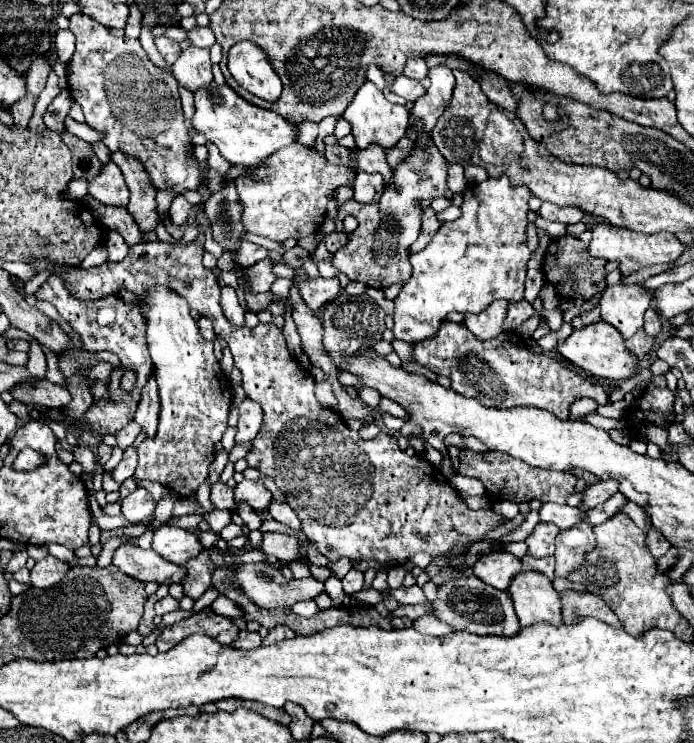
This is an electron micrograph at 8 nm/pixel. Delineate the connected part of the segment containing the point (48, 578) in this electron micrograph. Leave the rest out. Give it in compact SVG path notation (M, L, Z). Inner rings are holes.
M46 555L44 559L36 561L34 569L30 571L30 579L32 579L32 587L38 587L38 589L48 589L56 583L60 583L64 579L64 575L68 573L68 563L52 557L52 555Z

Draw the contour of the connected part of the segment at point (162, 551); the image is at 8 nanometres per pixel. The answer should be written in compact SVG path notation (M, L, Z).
M162 525L154 531L152 549L176 565L186 565L202 551L202 545L198 543L198 537L186 529Z

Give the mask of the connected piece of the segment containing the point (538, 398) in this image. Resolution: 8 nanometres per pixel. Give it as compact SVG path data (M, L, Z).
M444 321L436 337L414 345L412 357L416 363L424 365L436 375L450 377L454 391L460 391L466 397L474 397L486 407L544 407L558 419L568 419L570 405L576 399L590 397L600 405L608 399L602 387L580 377L560 361L528 349L524 339L516 333L502 333L496 339L478 341L464 327L464 323Z

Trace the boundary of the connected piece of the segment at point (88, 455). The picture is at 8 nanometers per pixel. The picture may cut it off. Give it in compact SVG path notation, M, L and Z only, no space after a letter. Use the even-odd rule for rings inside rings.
M74 445L72 447L72 455L74 455L74 461L80 463L86 473L90 473L90 475L94 473L94 469L96 469L96 455L90 449L86 449L82 445Z

